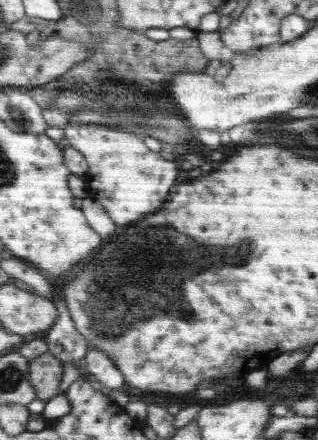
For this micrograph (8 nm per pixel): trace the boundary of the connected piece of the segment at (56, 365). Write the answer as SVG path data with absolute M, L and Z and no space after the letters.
M48 351L29 361L28 379L36 391L36 399L48 400L58 395L63 362Z

